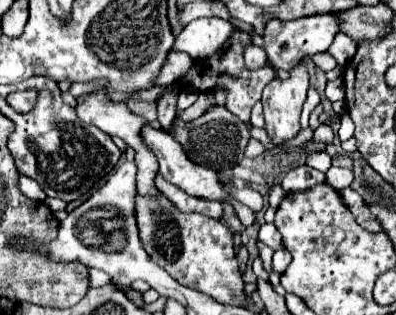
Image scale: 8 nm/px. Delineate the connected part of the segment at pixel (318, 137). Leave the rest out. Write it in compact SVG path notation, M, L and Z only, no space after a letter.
M321 123L317 129L315 129L315 135L313 135L313 141L323 141L323 143L333 143L333 131L331 127L327 127L325 123Z

